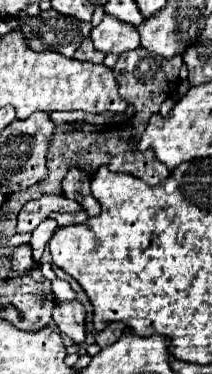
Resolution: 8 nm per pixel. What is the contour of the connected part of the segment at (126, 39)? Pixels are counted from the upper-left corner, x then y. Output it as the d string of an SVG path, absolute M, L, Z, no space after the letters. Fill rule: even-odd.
M104 16L104 20L92 30L90 38L94 48L104 54L122 54L140 46L138 30L112 16Z

